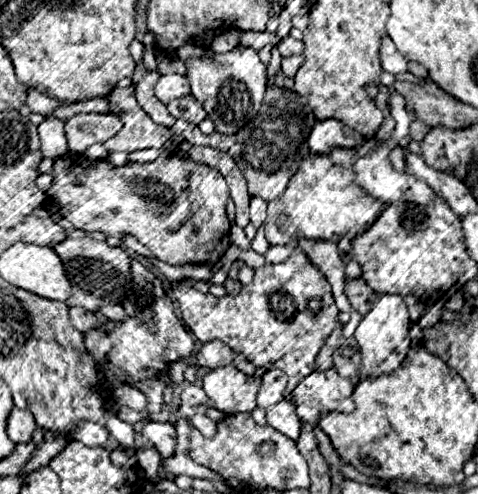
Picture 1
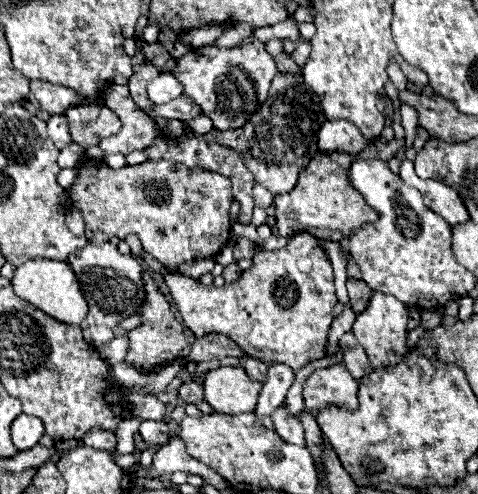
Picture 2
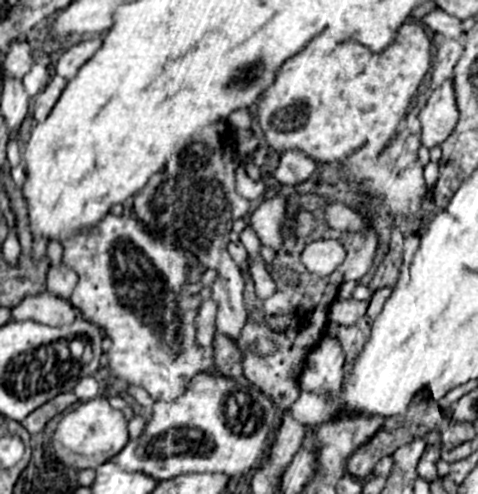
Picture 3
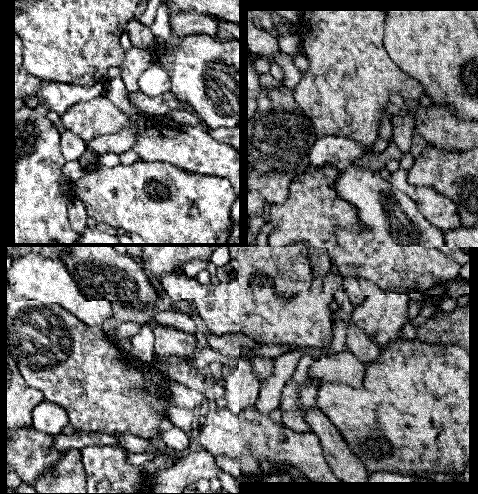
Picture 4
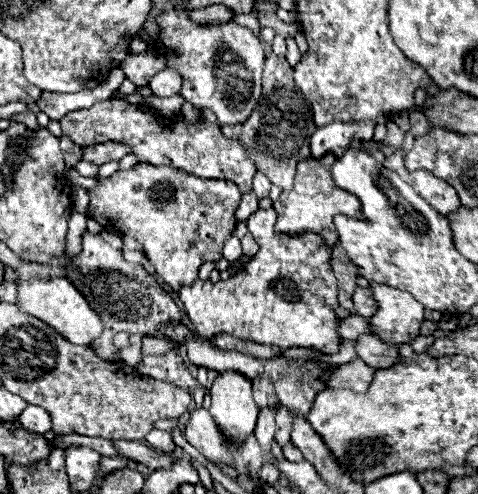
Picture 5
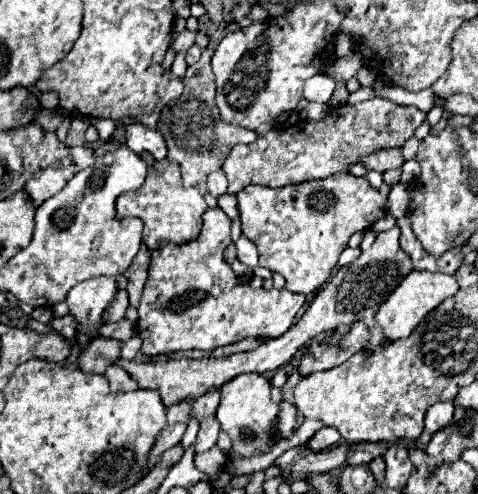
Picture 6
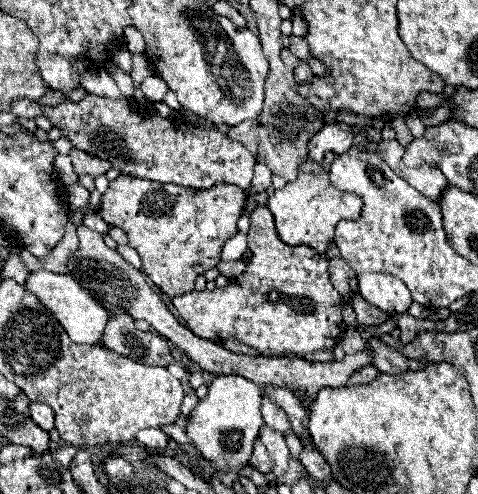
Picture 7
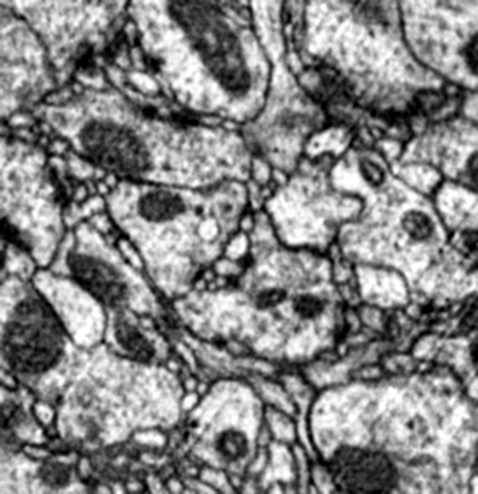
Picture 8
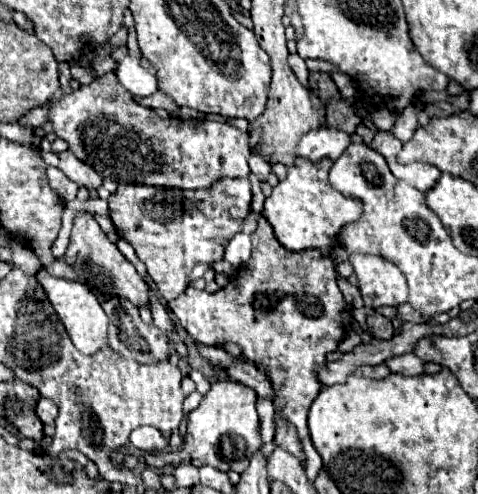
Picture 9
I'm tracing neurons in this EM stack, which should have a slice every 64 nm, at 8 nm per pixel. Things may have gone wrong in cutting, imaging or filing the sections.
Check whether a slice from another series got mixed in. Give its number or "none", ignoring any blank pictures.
3

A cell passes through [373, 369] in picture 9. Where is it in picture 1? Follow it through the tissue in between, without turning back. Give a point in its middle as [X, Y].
[321, 391]

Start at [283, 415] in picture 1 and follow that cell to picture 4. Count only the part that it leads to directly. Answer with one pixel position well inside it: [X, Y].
[292, 420]

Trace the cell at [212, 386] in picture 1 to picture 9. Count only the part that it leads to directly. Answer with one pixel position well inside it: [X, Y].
[224, 432]

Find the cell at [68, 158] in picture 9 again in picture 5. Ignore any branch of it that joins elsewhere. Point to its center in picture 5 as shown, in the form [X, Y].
[99, 154]

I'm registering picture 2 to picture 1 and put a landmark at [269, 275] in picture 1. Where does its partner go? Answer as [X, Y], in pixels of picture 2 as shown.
[272, 261]

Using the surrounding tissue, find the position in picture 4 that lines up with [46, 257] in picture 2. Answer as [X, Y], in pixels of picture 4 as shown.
[40, 253]

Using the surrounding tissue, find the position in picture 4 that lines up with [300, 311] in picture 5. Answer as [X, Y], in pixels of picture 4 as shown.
[301, 310]

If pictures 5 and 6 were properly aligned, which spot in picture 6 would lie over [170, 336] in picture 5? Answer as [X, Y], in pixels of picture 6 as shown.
[315, 333]

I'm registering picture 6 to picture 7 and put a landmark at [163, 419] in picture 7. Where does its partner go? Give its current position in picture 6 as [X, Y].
[314, 419]

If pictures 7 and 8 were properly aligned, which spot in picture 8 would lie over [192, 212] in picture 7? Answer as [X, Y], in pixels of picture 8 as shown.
[192, 212]

